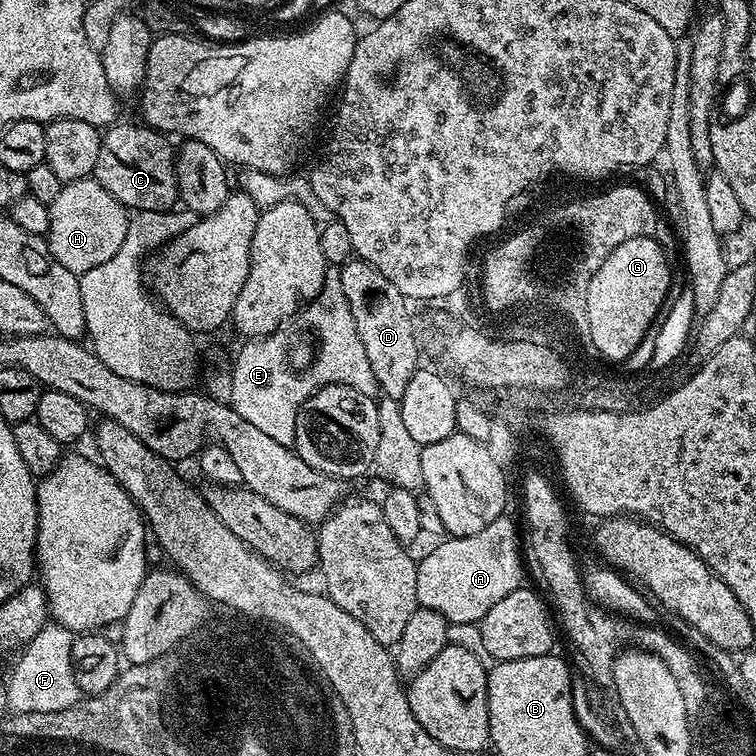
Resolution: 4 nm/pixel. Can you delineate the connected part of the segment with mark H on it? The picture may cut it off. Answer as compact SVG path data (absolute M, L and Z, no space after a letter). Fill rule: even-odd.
M94 178L82 180L69 180L63 190L54 198L54 202L48 205L50 214L50 226L48 227L48 249L66 270L81 274L99 266L102 262L109 261L119 251L122 242L125 241L129 209L118 203L108 190L102 190L102 186Z

